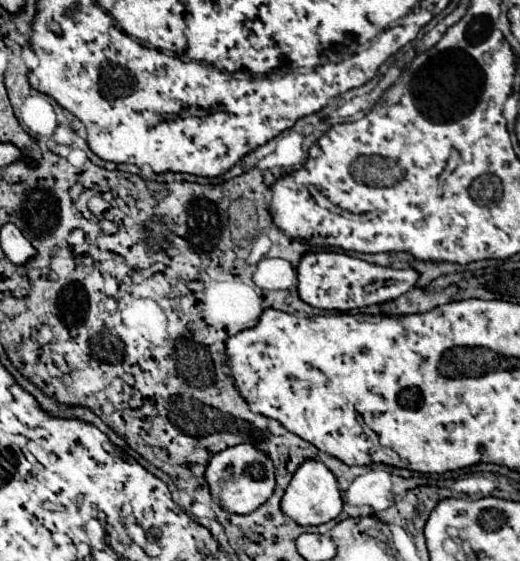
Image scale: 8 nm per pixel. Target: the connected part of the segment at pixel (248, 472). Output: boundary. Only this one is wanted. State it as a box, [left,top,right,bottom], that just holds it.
[204,445,274,515]

